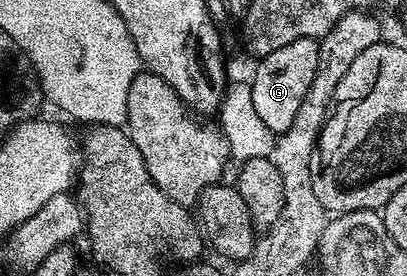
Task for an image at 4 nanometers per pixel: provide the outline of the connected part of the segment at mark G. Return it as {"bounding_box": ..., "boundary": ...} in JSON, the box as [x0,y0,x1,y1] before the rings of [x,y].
{"bounding_box":[248,36,320,134],"boundary":[[[312,36],[295,38],[295,42],[287,42],[287,46],[279,46],[279,50],[256,61],[257,69],[254,70],[253,81],[248,87],[251,90],[251,102],[255,102],[255,110],[259,118],[263,118],[263,126],[267,126],[267,130],[280,134],[295,122],[295,114],[311,90],[311,82],[315,82],[320,49],[320,43]]]}

